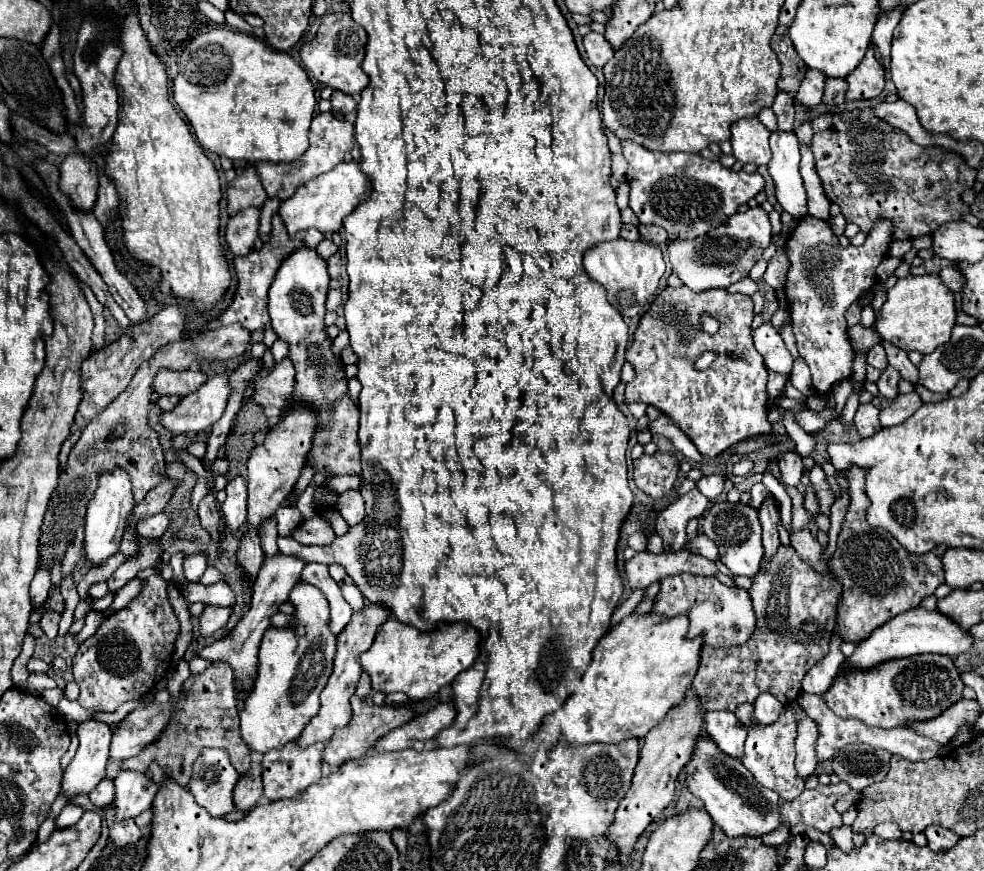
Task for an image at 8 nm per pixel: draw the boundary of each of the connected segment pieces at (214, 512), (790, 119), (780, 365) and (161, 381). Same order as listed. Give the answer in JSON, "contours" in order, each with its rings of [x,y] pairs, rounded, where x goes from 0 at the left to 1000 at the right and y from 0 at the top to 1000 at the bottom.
{"contours":[[[[211,566],[203,580],[201,580],[201,594],[203,594],[203,600],[205,605],[215,614],[220,617],[222,614],[222,600],[224,600],[224,587],[220,582],[220,573],[215,566]]],[[[791,104],[789,109],[789,116],[785,121],[785,127],[789,130],[791,134],[791,146],[795,150],[805,150],[805,141],[807,141],[807,111],[799,104]]],[[[774,371],[770,378],[764,380],[764,385],[766,385],[766,396],[776,410],[778,421],[801,431],[805,424],[805,408],[799,401],[793,382],[785,375],[785,371]]],[[[163,426],[157,435],[157,449],[163,454],[183,454],[189,456],[197,449],[201,449],[201,444],[205,440],[209,440],[209,431],[205,426]]]]}

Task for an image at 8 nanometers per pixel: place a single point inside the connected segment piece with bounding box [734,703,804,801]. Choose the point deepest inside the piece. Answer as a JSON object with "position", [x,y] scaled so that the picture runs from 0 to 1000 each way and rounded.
{"position":[782,866]}

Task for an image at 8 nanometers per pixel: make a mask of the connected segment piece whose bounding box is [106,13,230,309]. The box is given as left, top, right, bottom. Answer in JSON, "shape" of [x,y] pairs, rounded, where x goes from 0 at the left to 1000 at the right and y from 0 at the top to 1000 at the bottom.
{"shape":[[[134,15],[126,24],[128,26],[124,26],[122,38],[126,63],[118,79],[118,93],[124,104],[120,130],[122,141],[114,157],[114,176],[108,180],[108,199],[116,208],[122,224],[126,277],[130,281],[130,288],[138,297],[144,297],[165,309],[165,320],[171,323],[173,332],[179,339],[195,343],[203,355],[213,355],[234,327],[234,309],[222,270],[222,231],[226,226],[224,206],[217,187],[207,178],[205,169],[197,162],[193,144],[173,118],[169,77],[154,61],[140,20],[136,20]]]}

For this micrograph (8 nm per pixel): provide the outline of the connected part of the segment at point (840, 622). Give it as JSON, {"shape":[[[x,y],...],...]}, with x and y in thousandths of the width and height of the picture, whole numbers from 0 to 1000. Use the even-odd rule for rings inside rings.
{"shape":[[[864,536],[860,548],[866,573],[852,614],[852,630],[843,639],[841,651],[856,672],[856,688],[852,695],[848,727],[854,729],[860,738],[874,738],[902,711],[933,697],[939,685],[947,683],[949,676],[959,669],[957,637],[961,628],[953,626],[939,637],[921,635],[902,610],[884,605],[880,600],[878,587],[884,577],[878,566],[878,541],[874,536]]]}

